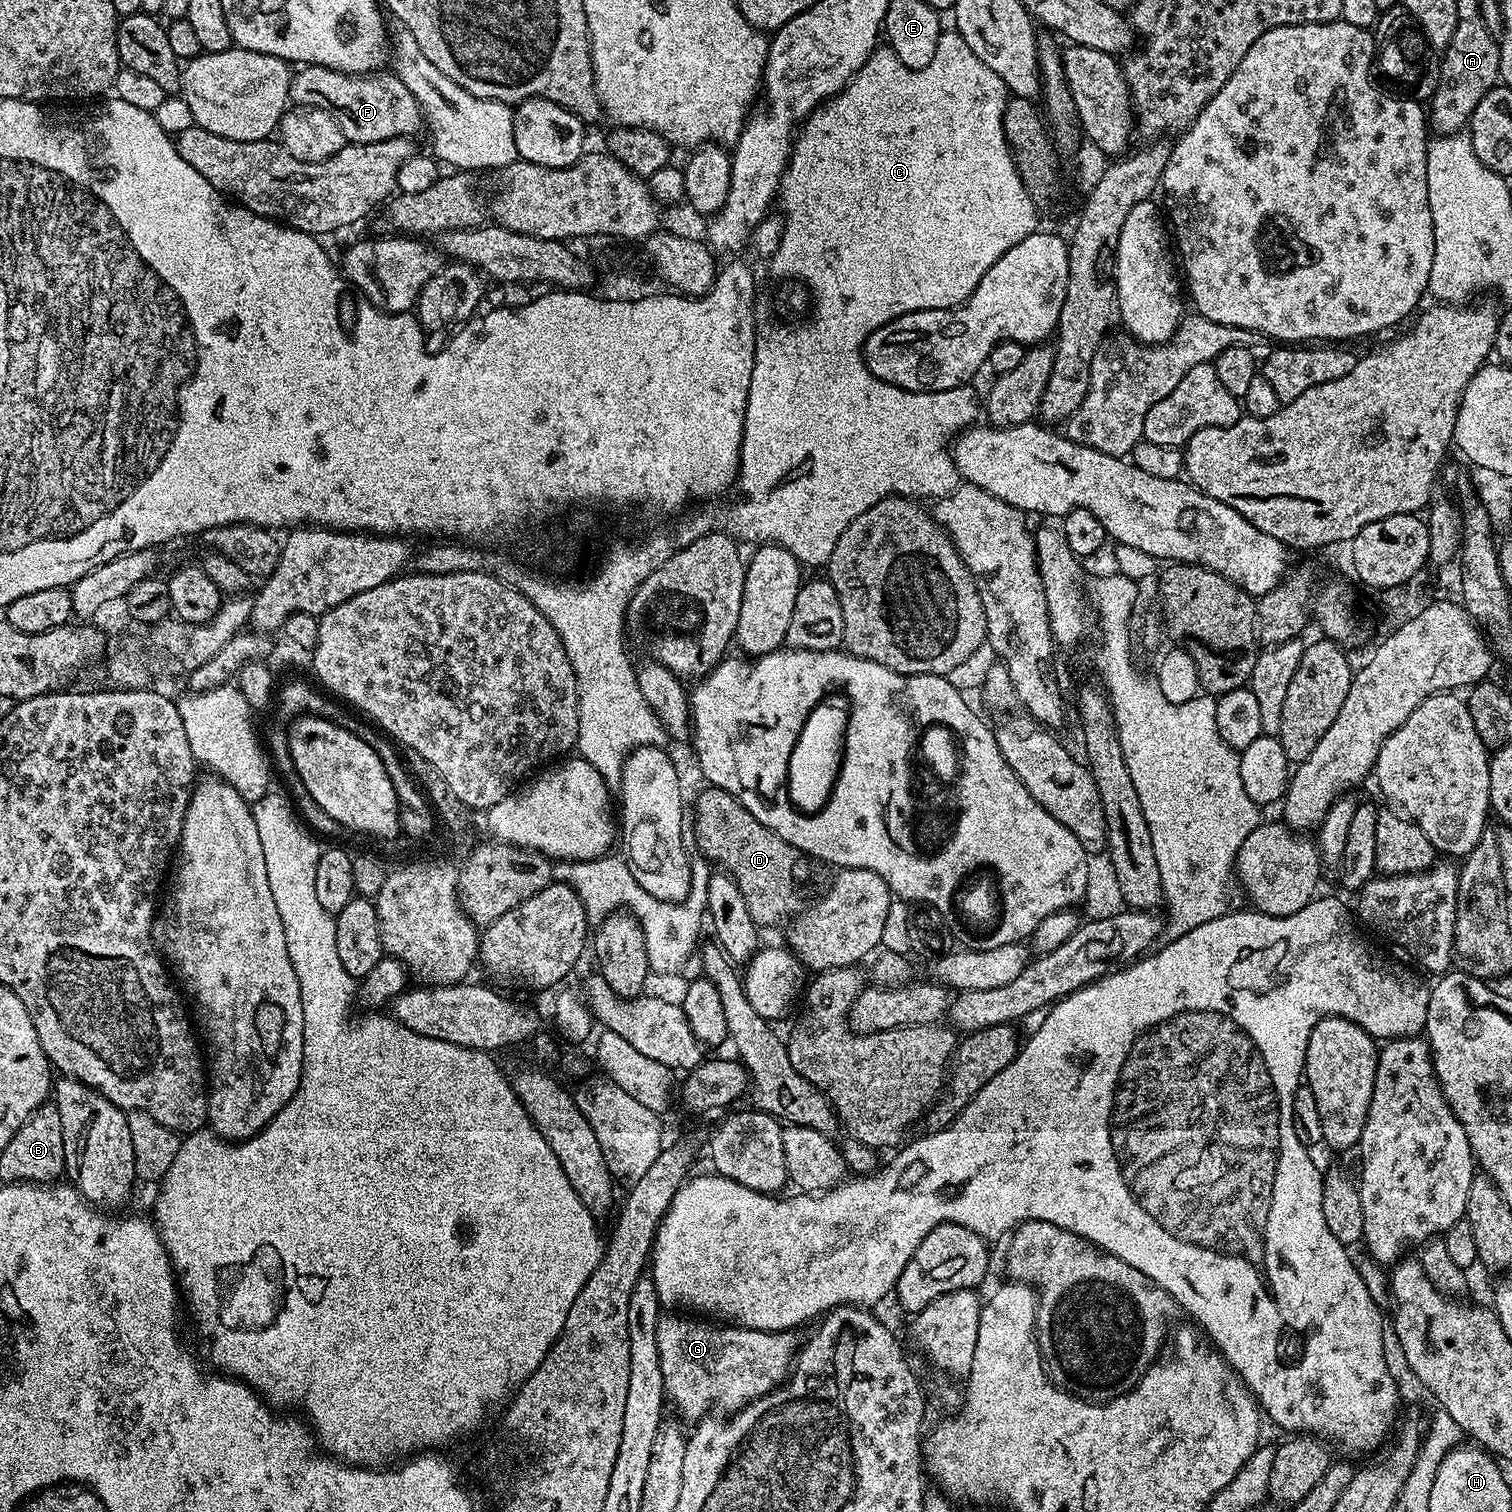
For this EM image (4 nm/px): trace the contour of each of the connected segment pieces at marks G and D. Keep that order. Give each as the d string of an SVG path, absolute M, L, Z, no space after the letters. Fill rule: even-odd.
M664 1314L658 1322L658 1362L662 1362L664 1395L667 1403L680 1411L681 1421L703 1420L713 1411L712 1404L717 1404L724 1414L737 1412L788 1379L798 1351L795 1331L763 1332L721 1326L700 1318L687 1320L684 1316Z
M711 786L705 789L696 805L690 808L690 836L692 830L700 851L697 853L732 876L738 890L742 890L746 910L750 910L750 918L754 918L757 926L783 925L799 916L813 899L808 889L812 884L809 857L798 852L790 842L778 838L774 830L762 826L762 822L758 822L735 796L726 794L726 790Z

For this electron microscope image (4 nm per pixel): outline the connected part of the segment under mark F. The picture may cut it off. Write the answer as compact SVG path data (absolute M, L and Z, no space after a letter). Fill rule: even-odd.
M305 64L293 71L288 94L293 105L326 110L326 114L338 122L347 143L373 144L399 136L415 137L415 132L425 127L424 111L398 77L380 75L384 74L339 72L326 66Z

